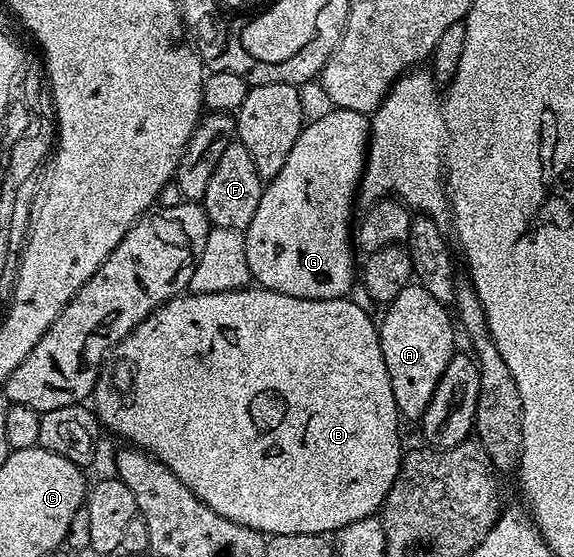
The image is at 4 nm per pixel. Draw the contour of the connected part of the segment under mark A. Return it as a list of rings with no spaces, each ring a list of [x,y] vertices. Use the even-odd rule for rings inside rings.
[[[416,282],[399,291],[384,312],[385,317],[379,320],[379,331],[383,362],[387,362],[387,374],[391,378],[391,394],[395,394],[398,413],[406,421],[417,422],[427,410],[439,380],[454,356],[455,320],[446,305],[435,302],[435,298]]]

